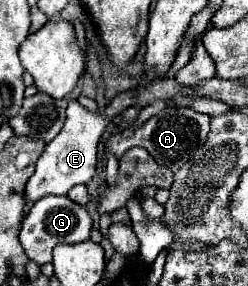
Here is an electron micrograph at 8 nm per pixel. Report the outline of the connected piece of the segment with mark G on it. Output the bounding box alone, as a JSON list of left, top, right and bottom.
[20,195,92,265]

